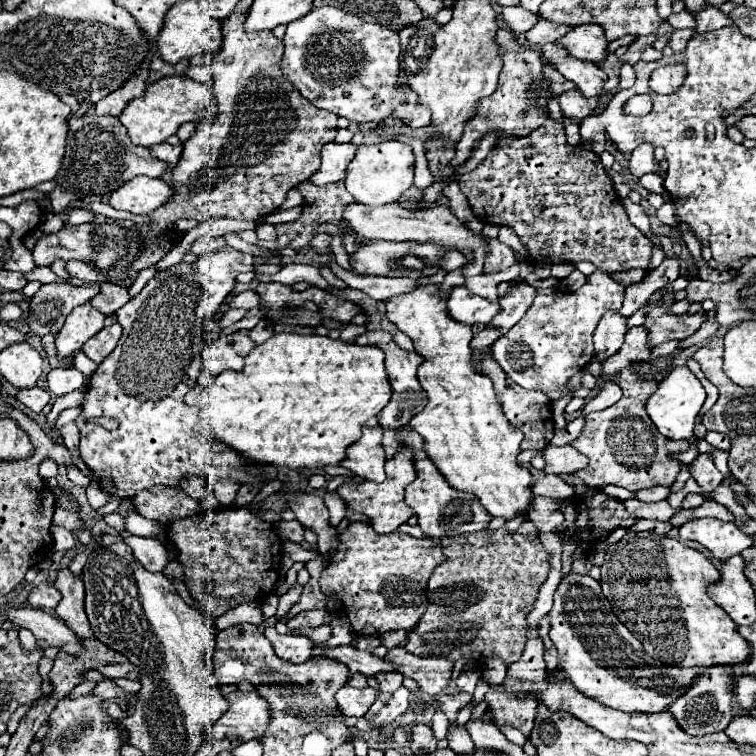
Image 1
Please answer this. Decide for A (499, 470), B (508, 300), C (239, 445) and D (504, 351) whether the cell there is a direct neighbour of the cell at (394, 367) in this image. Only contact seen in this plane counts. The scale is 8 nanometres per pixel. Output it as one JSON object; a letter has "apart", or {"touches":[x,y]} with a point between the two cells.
{"A":{"touches":[421,386]},"B":"apart","C":{"touches":[385,374]},"D":"apart"}

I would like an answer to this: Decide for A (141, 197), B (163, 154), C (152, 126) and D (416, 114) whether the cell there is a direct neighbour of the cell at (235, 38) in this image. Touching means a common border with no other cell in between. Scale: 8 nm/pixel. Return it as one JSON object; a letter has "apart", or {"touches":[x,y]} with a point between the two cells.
{"A":{"touches":[166,202]},"B":{"touches":[180,154]},"C":{"touches":[216,107]},"D":{"touches":[297,88]}}

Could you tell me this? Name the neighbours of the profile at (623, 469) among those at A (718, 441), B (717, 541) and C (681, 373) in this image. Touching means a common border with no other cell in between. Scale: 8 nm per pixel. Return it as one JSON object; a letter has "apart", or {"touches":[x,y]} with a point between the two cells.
{"A":"apart","B":"apart","C":{"touches":[653,422]}}

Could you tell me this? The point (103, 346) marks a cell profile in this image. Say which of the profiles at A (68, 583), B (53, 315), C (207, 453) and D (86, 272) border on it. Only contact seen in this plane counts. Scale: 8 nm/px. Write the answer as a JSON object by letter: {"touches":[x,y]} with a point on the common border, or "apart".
{"A":"apart","B":"apart","C":{"touches":[116,344]},"D":"apart"}

